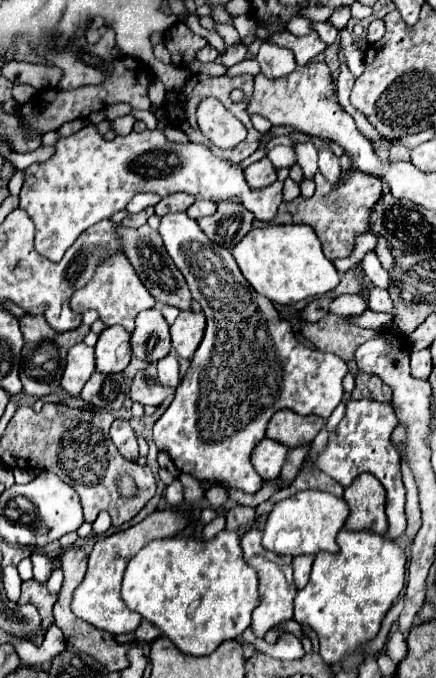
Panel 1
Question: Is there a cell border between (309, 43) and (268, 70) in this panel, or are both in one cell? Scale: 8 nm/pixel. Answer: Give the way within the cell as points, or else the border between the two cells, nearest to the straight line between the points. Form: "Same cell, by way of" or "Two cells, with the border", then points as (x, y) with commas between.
Two cells, with the border (268, 41), (279, 44), (281, 47), (289, 48), (293, 52), (293, 55), (295, 56), (297, 67)

